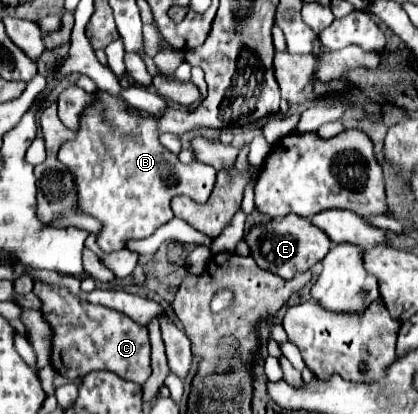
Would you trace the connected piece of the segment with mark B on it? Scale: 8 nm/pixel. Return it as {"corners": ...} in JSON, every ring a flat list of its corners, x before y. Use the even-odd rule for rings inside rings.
{"corners":[[99,88,95,92,95,96,97,96,97,100,83,110,83,114,79,118,79,128,75,130,75,134,119,134,119,136,75,136,75,140,63,142,57,158,73,174,77,198,79,198,75,212,89,214,101,222,101,232,99,232,99,240,97,240,101,252,117,252,117,250,123,250,129,240,149,238,159,226,169,222,173,218,173,212,169,206,173,196,185,194,185,192,195,192,195,200,205,202,215,186,217,170,203,162,191,162,191,164,179,162,177,154,169,152,159,142,159,128,157,128,155,116,133,114,131,112,133,106,127,100,123,100,121,96,111,96],[97,146,107,146,107,148,105,148,105,152,101,152]]}

